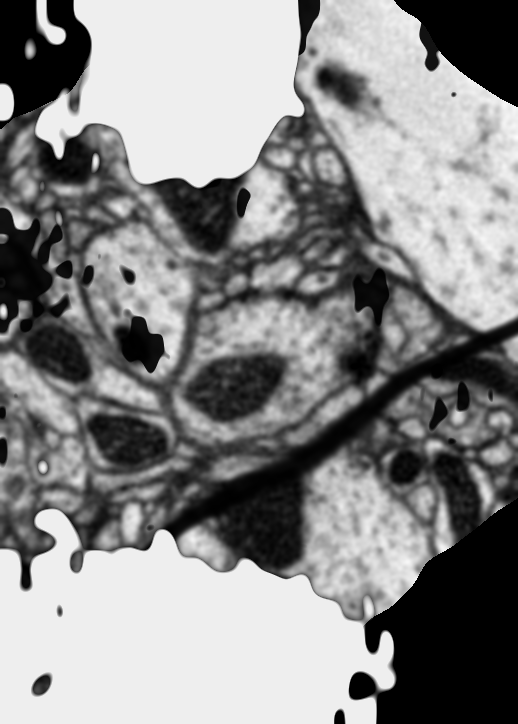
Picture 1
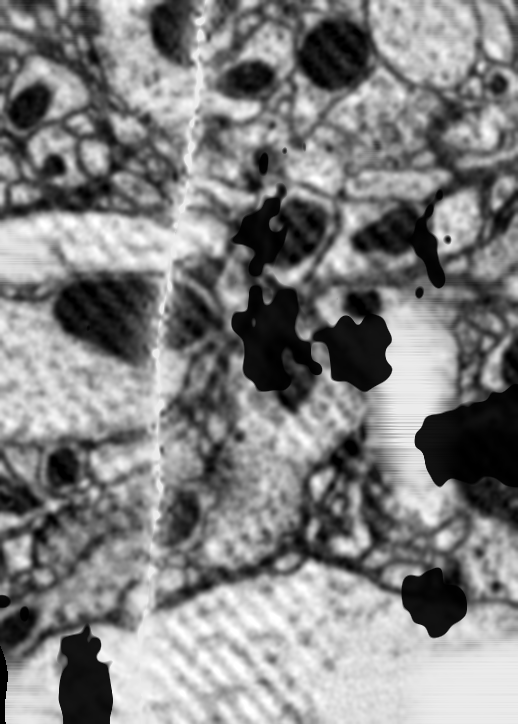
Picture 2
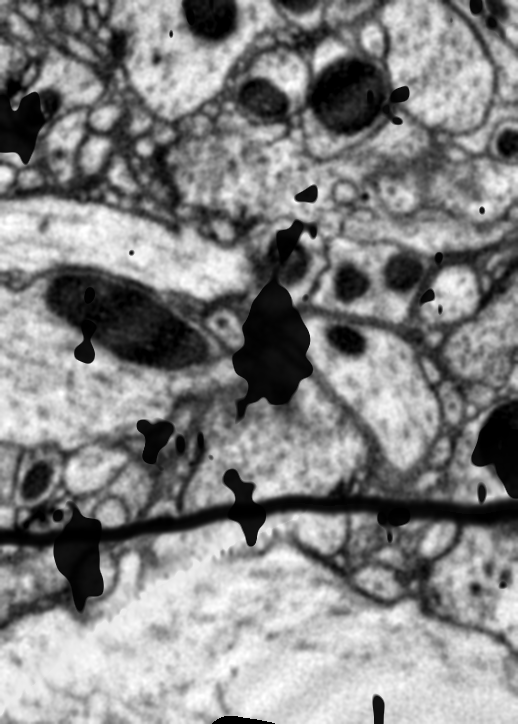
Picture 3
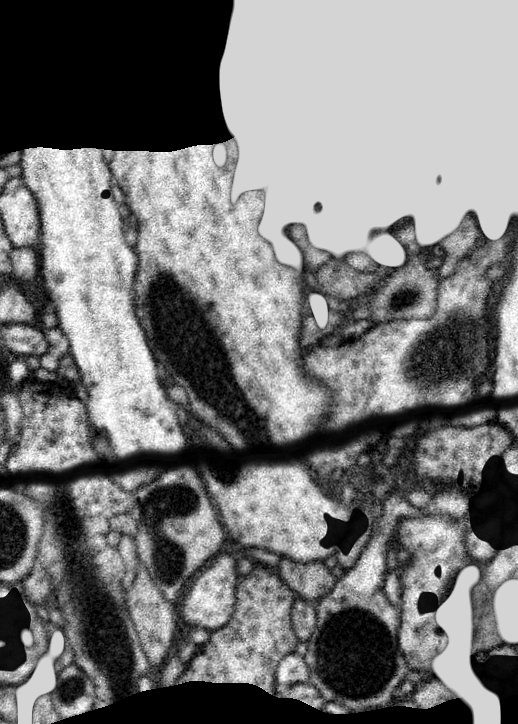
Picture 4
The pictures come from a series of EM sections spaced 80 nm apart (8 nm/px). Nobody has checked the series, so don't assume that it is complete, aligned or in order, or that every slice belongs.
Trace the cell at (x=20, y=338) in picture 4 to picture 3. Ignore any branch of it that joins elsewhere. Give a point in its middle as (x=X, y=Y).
(x=118, y=171)

